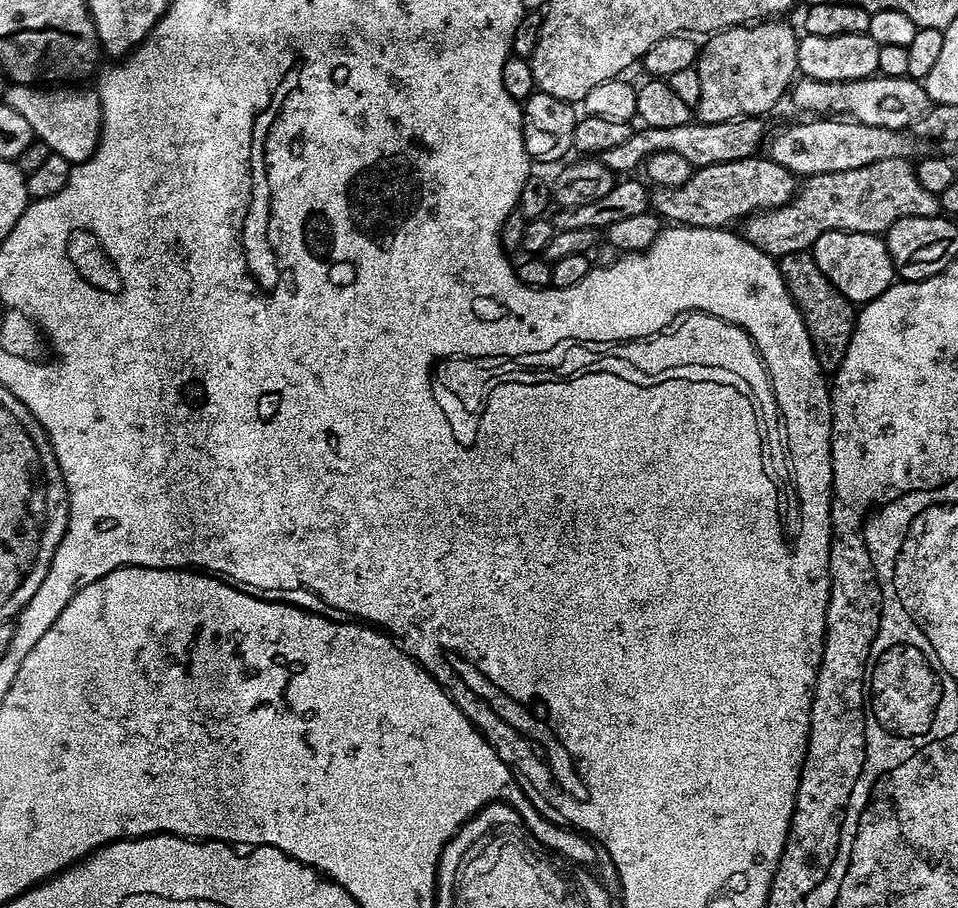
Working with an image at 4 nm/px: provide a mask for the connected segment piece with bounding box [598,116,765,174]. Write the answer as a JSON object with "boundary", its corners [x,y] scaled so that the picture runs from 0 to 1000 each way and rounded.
{"boundary":[[[779,128],[771,132],[732,137],[723,134],[712,139],[683,139],[682,141],[665,140],[653,152],[653,156],[640,161],[639,164],[625,169],[624,175],[638,189],[660,192],[669,184],[678,170],[687,170],[691,165],[704,165],[704,170],[712,170],[723,186],[745,183],[749,178],[770,178],[770,174],[783,174],[794,166],[793,157],[797,154],[799,133],[791,128]]]}

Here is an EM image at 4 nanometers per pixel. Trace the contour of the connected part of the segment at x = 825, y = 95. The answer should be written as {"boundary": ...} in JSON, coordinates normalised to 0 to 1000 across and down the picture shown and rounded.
{"boundary":[[[907,84],[904,88],[862,90],[835,86],[826,94],[825,110],[839,126],[876,126],[904,139],[951,142],[952,132],[963,133],[971,122],[971,111],[963,91],[951,84]]]}

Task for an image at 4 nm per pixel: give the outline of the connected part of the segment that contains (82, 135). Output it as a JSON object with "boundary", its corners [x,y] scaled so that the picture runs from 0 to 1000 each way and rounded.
{"boundary":[[[9,91],[2,106],[3,113],[18,121],[23,130],[31,137],[34,149],[45,159],[49,160],[51,166],[61,169],[69,174],[71,180],[84,180],[96,172],[104,154],[105,143],[105,115],[104,107],[97,98],[84,97],[88,95],[37,95],[32,93]]]}

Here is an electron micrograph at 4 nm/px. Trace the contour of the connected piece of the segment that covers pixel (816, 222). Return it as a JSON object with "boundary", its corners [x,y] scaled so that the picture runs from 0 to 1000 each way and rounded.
{"boundary":[[[925,174],[908,183],[896,183],[896,187],[867,189],[842,195],[832,206],[830,216],[816,227],[803,233],[789,233],[775,247],[775,259],[779,267],[791,271],[800,281],[813,284],[830,278],[842,278],[848,268],[863,256],[913,256],[926,257],[927,250],[942,239],[973,239],[980,237],[980,219],[976,213],[961,205],[953,182],[947,176]]]}

